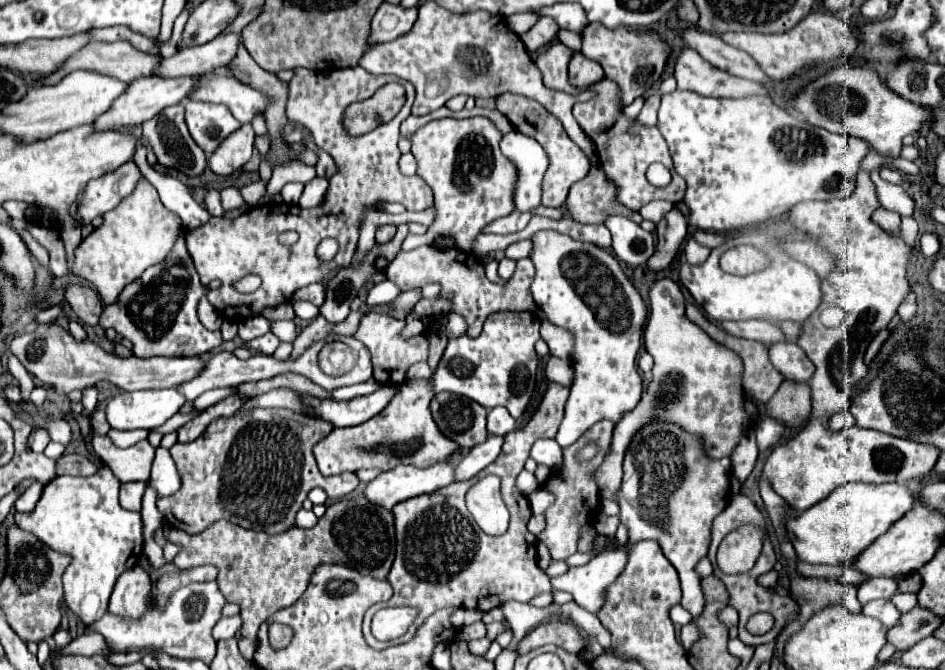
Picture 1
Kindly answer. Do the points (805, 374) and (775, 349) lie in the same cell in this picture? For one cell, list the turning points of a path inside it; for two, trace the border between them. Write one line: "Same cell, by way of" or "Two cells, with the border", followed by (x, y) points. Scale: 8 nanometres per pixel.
Same cell, by way of (790, 367)

